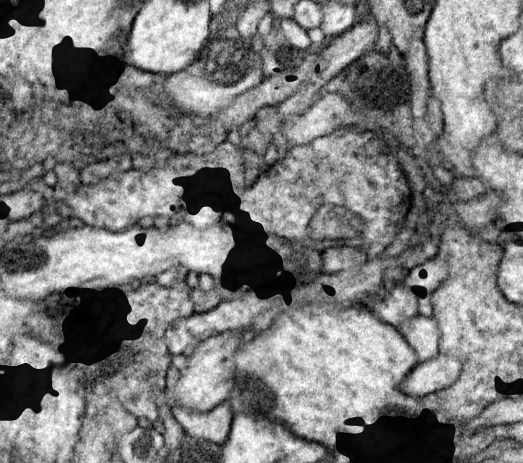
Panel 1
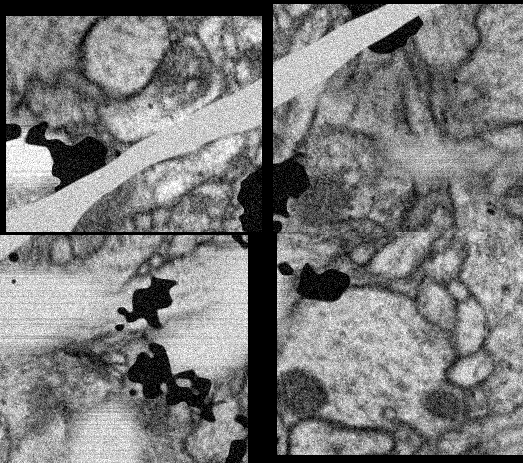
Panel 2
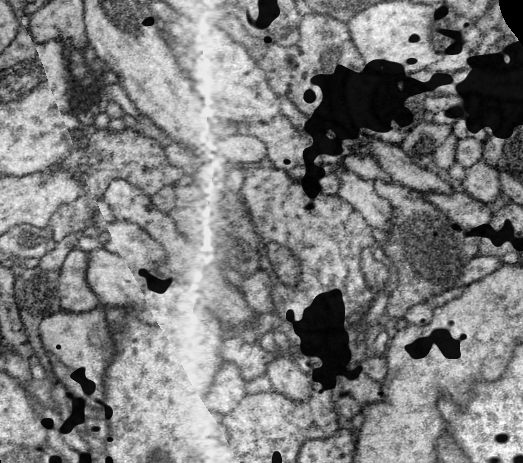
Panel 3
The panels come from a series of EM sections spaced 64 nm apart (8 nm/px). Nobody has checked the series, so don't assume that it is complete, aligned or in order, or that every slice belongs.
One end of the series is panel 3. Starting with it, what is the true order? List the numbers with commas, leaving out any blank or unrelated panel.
3, 1, 2

